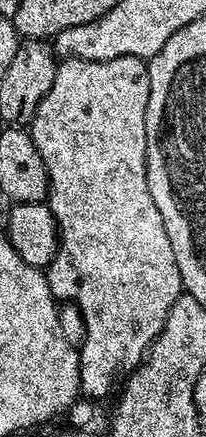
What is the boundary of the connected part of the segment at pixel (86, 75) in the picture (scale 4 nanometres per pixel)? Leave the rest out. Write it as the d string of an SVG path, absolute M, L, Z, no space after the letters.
M66 57L55 71L55 83L51 83L51 91L43 95L39 107L31 122L31 136L39 155L45 164L49 176L47 204L57 224L59 244L53 261L47 266L49 286L58 302L74 301L81 317L85 320L85 342L79 345L81 359L80 392L86 398L105 397L113 389L113 384L122 375L128 375L145 360L153 341L165 329L165 320L171 307L182 296L183 286L179 275L179 263L175 263L175 251L171 251L171 239L167 239L167 231L163 227L163 215L159 215L159 207L155 207L155 199L151 199L151 191L147 187L147 99L149 98L149 66L137 57L121 57L105 62L83 61L77 57Z

